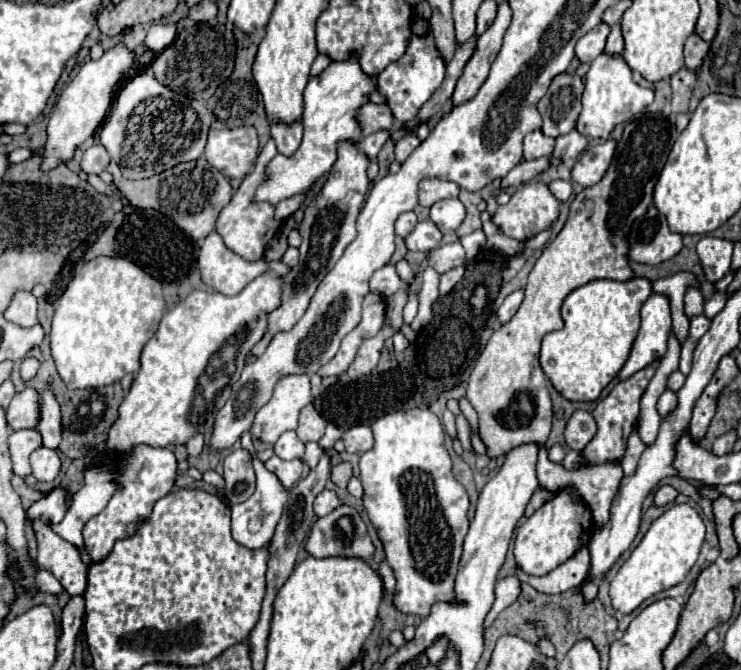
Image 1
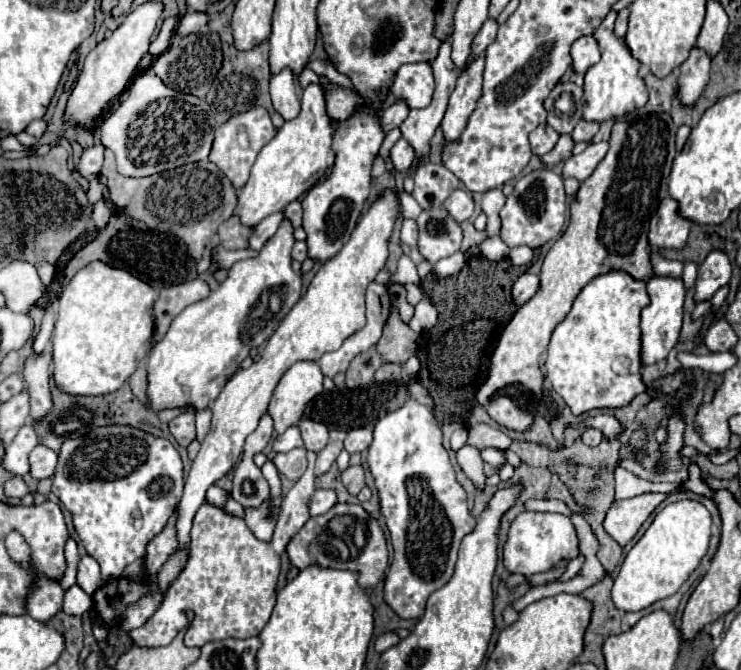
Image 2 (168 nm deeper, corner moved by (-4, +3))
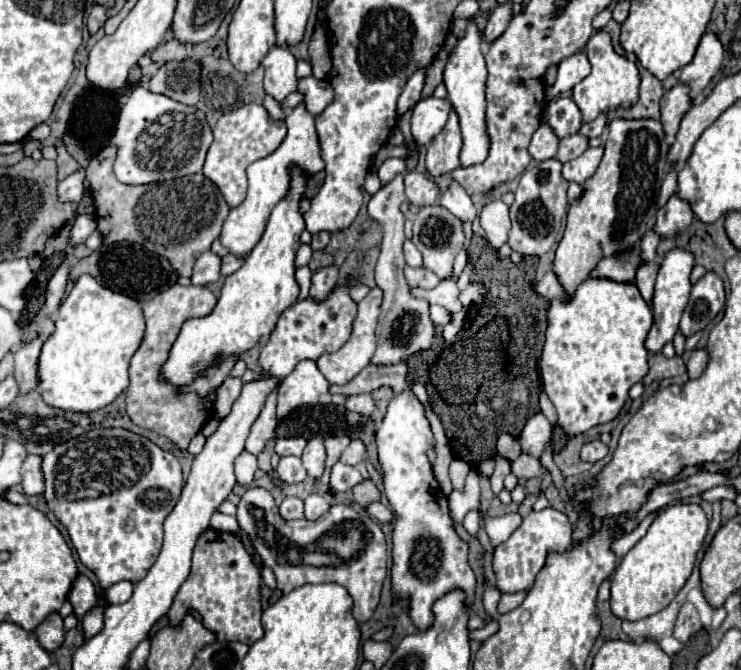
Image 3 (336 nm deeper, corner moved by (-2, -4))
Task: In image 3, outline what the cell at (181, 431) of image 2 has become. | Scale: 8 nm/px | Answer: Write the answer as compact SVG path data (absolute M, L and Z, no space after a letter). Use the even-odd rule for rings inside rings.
M175 284L167 288L165 292L157 294L153 300L143 304L147 330L145 330L145 338L139 350L131 358L131 368L129 368L131 384L127 388L127 414L137 426L149 428L169 438L181 450L187 450L189 440L201 430L201 422L209 418L215 394L207 398L199 398L195 392L177 394L175 386L169 386L167 382L159 380L159 368L161 368L161 362L165 362L165 358L169 356L171 344L175 342L185 318L205 316L213 310L215 304L217 304L217 298L205 286L193 286L193 284L191 286Z

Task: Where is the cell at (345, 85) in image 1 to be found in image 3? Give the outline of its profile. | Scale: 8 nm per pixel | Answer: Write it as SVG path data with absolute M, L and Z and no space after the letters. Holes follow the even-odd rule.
M305 104L295 106L287 114L285 124L287 124L287 136L281 142L281 146L273 154L269 154L269 156L265 156L261 160L255 160L247 168L247 178L249 178L247 198L239 206L231 208L231 212L229 212L229 216L227 216L225 224L223 224L223 232L221 232L219 240L235 256L245 256L259 242L259 238L261 238L261 234L265 230L265 224L269 220L271 210L289 192L291 172L295 168L299 168L305 178L309 178L309 176L313 176L313 174L317 174L319 170L325 168L325 162L321 158L321 144L319 144L319 138L317 138L317 132L315 132L315 124L313 124L313 116L307 112Z

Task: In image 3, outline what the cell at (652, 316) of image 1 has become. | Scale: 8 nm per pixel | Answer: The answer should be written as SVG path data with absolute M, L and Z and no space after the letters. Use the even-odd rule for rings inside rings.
M679 248L671 250L661 262L661 268L659 268L659 274L657 274L657 282L655 282L655 294L653 294L653 326L649 328L647 338L645 338L645 348L651 354L661 352L663 346L667 342L671 342L675 332L679 330L681 314L683 314L685 306L687 306L689 292L691 292L689 274L691 274L693 264L695 264L693 254L687 252L687 250L679 250Z

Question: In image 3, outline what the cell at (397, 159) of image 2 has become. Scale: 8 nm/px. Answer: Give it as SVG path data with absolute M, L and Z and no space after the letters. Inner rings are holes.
M387 158L383 164L381 164L381 168L379 168L379 178L381 178L381 182L385 184L385 182L389 182L389 180L393 180L397 174L401 174L405 170L405 162L401 160L401 158Z

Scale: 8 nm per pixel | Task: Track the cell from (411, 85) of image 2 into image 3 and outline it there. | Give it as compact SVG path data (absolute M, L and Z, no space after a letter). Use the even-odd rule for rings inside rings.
M425 98L413 106L411 130L417 144L427 146L435 134L439 134L447 122L451 104L447 100Z

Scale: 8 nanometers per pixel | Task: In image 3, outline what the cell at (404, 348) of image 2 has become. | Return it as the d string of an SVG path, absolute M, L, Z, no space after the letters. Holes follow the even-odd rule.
M407 362L391 364L391 366L381 366L381 364L367 364L351 382L345 386L331 386L331 394L361 394L361 392L373 392L375 388L381 386L391 386L395 392L401 392L407 388Z

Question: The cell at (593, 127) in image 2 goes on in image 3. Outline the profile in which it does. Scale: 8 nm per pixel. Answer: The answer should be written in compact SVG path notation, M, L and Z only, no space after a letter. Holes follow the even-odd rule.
M601 114L601 118L595 118L589 124L583 124L581 130L579 130L579 134L587 136L587 138L595 138L595 136L601 136L603 130L605 130L605 114Z

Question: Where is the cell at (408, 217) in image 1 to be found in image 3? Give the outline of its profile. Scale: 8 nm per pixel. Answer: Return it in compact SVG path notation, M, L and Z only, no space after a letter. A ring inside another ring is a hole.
M405 240L403 252L405 252L405 262L409 266L421 266L421 252L417 250L417 246L411 240Z

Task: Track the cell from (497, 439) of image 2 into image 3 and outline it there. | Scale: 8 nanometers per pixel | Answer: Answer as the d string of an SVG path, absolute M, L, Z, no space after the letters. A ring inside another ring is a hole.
M503 434L499 436L499 442L497 442L497 454L507 458L507 460L515 460L519 454L521 454L521 446L519 446L519 440L509 436L509 434Z

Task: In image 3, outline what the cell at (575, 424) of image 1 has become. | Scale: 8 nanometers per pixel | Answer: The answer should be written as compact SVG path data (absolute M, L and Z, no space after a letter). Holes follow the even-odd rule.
M591 440L591 442L587 442L583 446L581 460L585 460L585 462L597 462L597 460L605 458L605 454L607 454L607 444L603 444L601 440Z

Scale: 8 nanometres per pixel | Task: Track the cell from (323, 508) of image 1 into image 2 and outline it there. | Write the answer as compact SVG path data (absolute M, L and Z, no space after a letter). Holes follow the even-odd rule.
M317 489L311 499L311 517L327 513L337 503L337 495L331 489Z

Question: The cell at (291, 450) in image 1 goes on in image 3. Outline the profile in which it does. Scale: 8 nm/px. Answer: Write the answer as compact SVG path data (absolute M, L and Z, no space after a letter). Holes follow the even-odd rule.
M277 438L275 452L279 456L301 456L305 448L305 438Z

